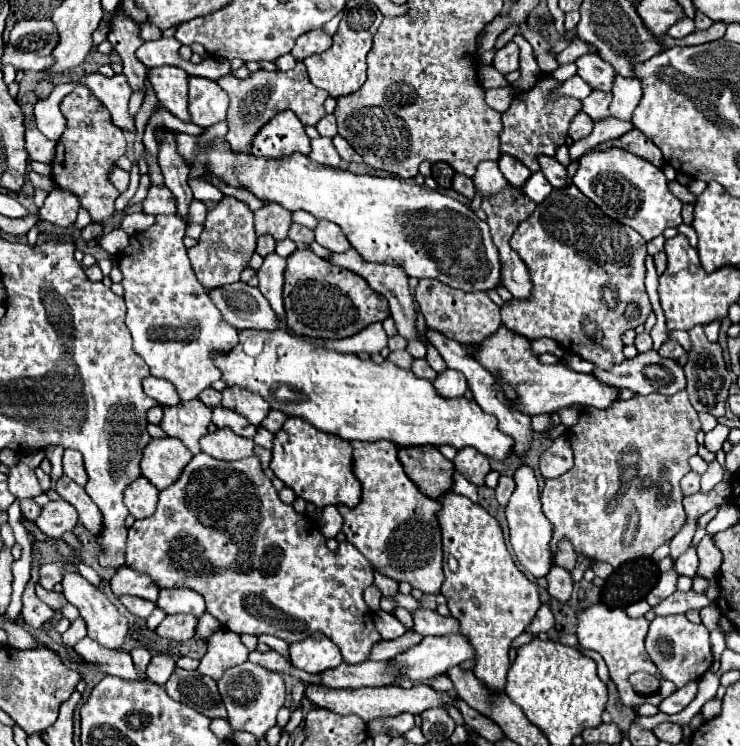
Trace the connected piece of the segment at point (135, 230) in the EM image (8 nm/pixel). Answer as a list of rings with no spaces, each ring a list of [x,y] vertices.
[[[144,212],[127,214],[122,222],[121,228],[130,236],[138,234],[155,223],[155,216],[145,214]]]

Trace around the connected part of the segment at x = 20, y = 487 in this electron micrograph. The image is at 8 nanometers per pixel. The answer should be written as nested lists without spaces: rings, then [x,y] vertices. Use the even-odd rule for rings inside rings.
[[[29,452],[25,456],[21,456],[19,464],[15,468],[11,468],[9,472],[9,492],[17,498],[35,498],[39,494],[43,494],[43,488],[39,486],[39,480],[35,476],[35,468],[41,464],[41,460],[45,458],[45,452]]]

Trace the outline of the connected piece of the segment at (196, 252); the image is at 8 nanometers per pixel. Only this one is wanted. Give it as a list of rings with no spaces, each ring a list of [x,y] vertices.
[[[223,196],[213,210],[207,212],[207,222],[203,226],[197,246],[189,248],[189,260],[197,274],[197,280],[207,288],[217,288],[223,284],[239,282],[241,272],[247,268],[255,252],[255,228],[253,228],[253,210],[239,202],[237,198]]]

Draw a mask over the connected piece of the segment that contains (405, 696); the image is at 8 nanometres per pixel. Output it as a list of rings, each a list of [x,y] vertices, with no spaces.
[[[391,684],[391,686],[379,686],[379,688],[341,688],[341,690],[331,690],[325,686],[309,686],[307,688],[307,698],[327,710],[333,710],[337,714],[355,714],[359,718],[363,718],[365,722],[371,722],[377,716],[395,716],[401,712],[409,712],[409,714],[421,714],[427,708],[433,708],[441,702],[455,702],[455,696],[445,694],[445,692],[435,692],[431,686],[421,684],[421,686],[413,686],[409,690]]]

